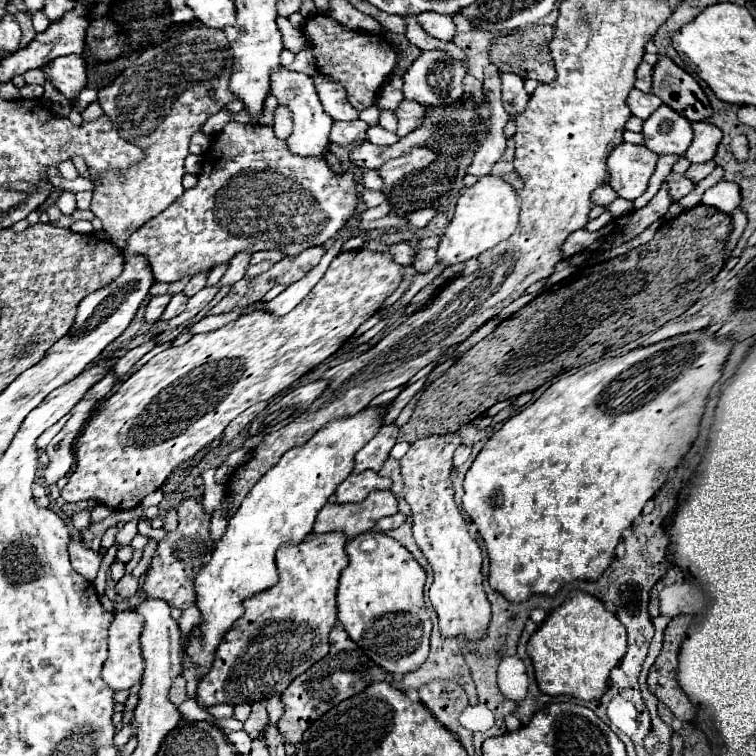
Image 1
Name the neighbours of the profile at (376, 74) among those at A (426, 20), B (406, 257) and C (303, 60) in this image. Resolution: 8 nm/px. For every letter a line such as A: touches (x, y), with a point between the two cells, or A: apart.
A: apart
B: apart
C: touches (313, 55)

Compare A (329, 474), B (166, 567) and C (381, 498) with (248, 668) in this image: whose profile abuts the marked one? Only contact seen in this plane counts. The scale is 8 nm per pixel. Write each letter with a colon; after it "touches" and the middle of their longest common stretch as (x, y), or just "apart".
A: touches (252, 597)
B: apart
C: touches (332, 532)

